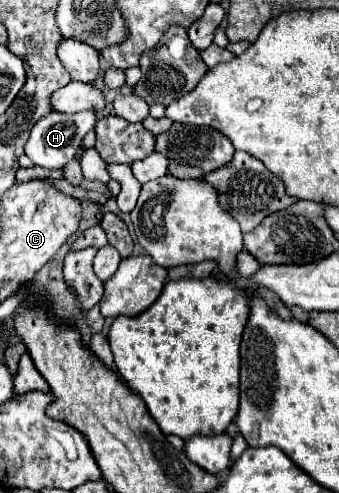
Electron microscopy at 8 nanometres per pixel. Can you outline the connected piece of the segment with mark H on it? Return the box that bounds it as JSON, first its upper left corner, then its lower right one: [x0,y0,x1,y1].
[24,111,96,169]

